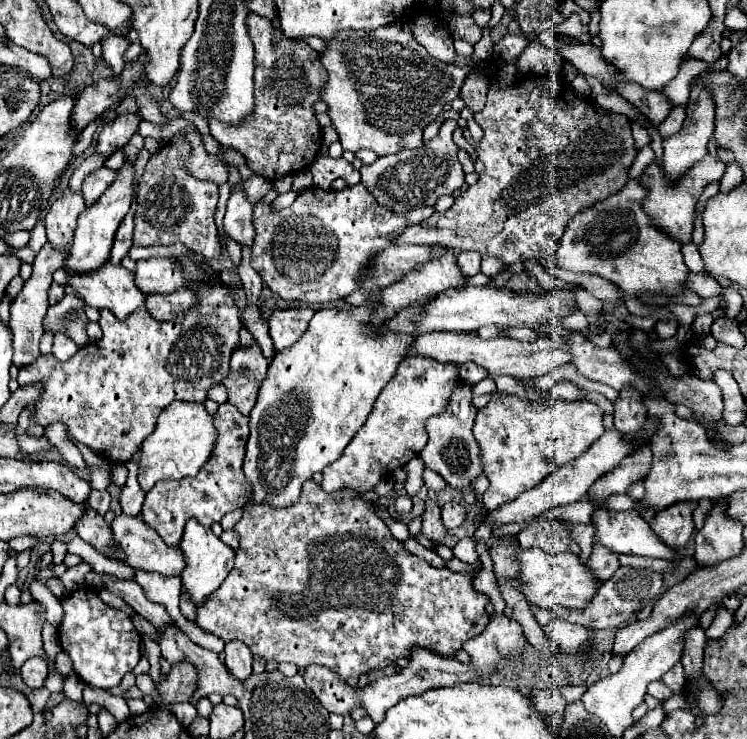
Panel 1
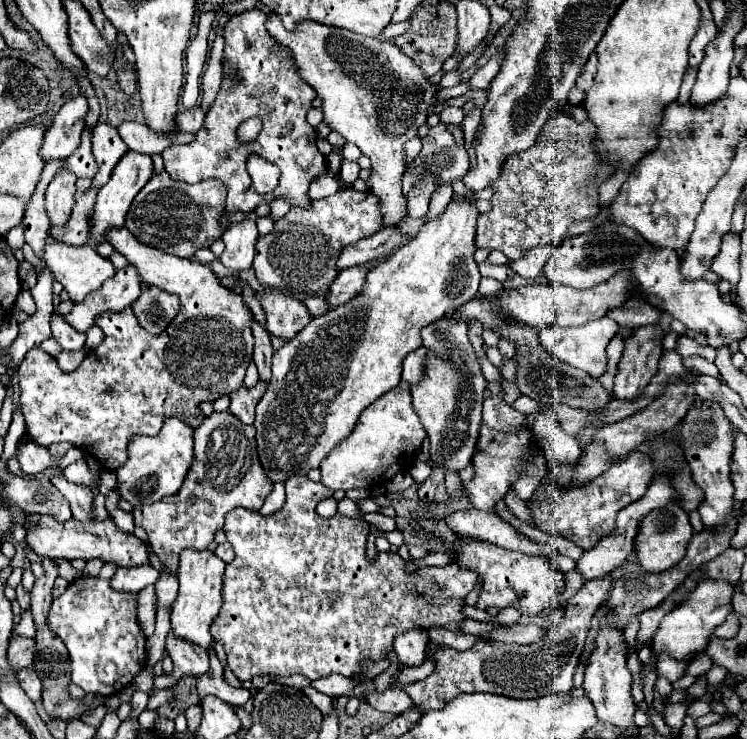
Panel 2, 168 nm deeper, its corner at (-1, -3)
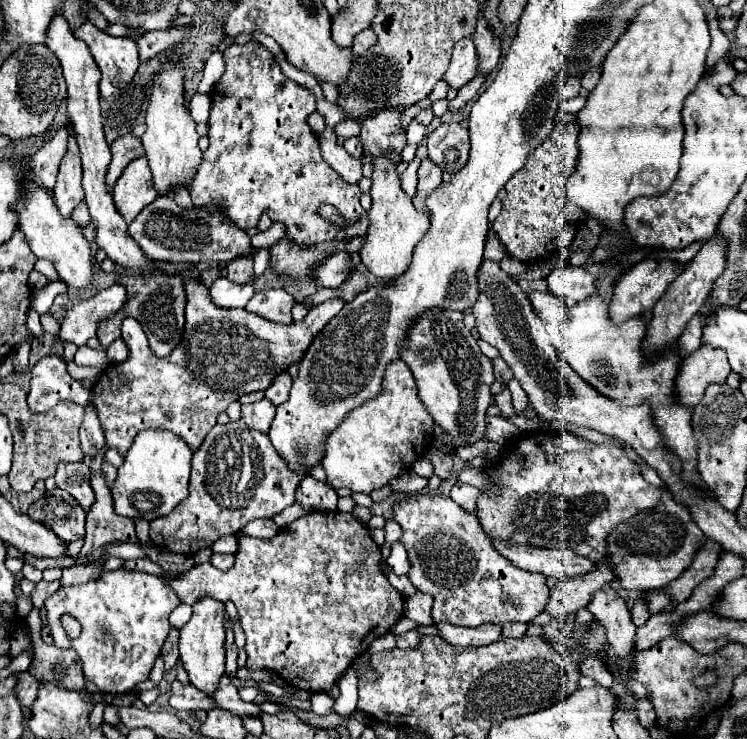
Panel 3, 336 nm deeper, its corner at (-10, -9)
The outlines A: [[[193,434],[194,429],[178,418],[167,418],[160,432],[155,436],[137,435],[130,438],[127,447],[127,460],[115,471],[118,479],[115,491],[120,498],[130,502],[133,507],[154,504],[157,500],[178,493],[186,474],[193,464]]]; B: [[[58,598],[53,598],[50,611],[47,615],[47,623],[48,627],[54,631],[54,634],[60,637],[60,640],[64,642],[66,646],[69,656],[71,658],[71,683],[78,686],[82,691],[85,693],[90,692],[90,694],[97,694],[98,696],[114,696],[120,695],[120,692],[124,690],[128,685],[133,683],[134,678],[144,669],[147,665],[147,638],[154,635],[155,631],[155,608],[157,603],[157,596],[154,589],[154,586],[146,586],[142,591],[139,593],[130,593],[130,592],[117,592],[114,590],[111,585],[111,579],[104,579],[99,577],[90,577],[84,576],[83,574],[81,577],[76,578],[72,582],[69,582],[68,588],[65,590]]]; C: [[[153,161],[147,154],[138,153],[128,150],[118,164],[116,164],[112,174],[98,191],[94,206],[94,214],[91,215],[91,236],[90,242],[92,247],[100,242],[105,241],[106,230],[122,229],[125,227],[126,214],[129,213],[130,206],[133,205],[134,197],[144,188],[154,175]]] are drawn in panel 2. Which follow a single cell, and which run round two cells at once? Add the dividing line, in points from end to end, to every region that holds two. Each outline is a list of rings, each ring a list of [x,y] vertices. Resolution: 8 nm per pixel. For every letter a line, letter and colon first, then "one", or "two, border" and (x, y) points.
A: one
B: two, border (139, 593), (136, 615), (141, 631), (147, 637)
C: one

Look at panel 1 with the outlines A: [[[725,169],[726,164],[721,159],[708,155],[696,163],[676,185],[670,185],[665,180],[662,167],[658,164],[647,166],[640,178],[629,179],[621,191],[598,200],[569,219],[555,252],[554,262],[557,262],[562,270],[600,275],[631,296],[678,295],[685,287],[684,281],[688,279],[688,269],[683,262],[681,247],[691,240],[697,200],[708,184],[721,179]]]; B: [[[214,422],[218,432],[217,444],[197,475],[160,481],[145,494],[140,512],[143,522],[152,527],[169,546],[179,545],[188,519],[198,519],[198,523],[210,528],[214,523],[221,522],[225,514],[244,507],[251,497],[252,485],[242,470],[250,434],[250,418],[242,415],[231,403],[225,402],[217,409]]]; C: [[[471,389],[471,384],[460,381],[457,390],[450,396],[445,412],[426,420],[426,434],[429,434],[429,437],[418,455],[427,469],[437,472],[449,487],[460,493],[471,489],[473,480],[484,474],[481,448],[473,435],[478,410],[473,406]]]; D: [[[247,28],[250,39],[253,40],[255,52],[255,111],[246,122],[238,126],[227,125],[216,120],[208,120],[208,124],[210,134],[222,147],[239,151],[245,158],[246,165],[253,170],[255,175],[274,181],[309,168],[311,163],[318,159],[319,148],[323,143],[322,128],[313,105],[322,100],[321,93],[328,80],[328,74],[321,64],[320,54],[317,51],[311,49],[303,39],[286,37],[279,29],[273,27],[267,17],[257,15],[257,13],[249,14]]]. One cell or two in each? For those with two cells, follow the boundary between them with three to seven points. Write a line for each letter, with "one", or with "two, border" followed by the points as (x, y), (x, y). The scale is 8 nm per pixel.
A: two, border (640, 178), (639, 181), (647, 192), (642, 201), (643, 209), (657, 226), (681, 244)
B: one
C: one
D: one

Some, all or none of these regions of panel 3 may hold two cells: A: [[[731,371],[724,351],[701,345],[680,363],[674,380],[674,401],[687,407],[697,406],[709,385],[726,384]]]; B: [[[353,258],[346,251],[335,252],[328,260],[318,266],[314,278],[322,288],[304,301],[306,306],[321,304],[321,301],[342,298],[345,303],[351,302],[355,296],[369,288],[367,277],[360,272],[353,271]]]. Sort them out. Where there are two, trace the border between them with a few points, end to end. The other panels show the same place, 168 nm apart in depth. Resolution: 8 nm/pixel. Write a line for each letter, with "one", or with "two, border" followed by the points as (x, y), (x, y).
A: one
B: two, border (352, 270), (344, 279), (344, 282), (335, 288), (322, 287)

